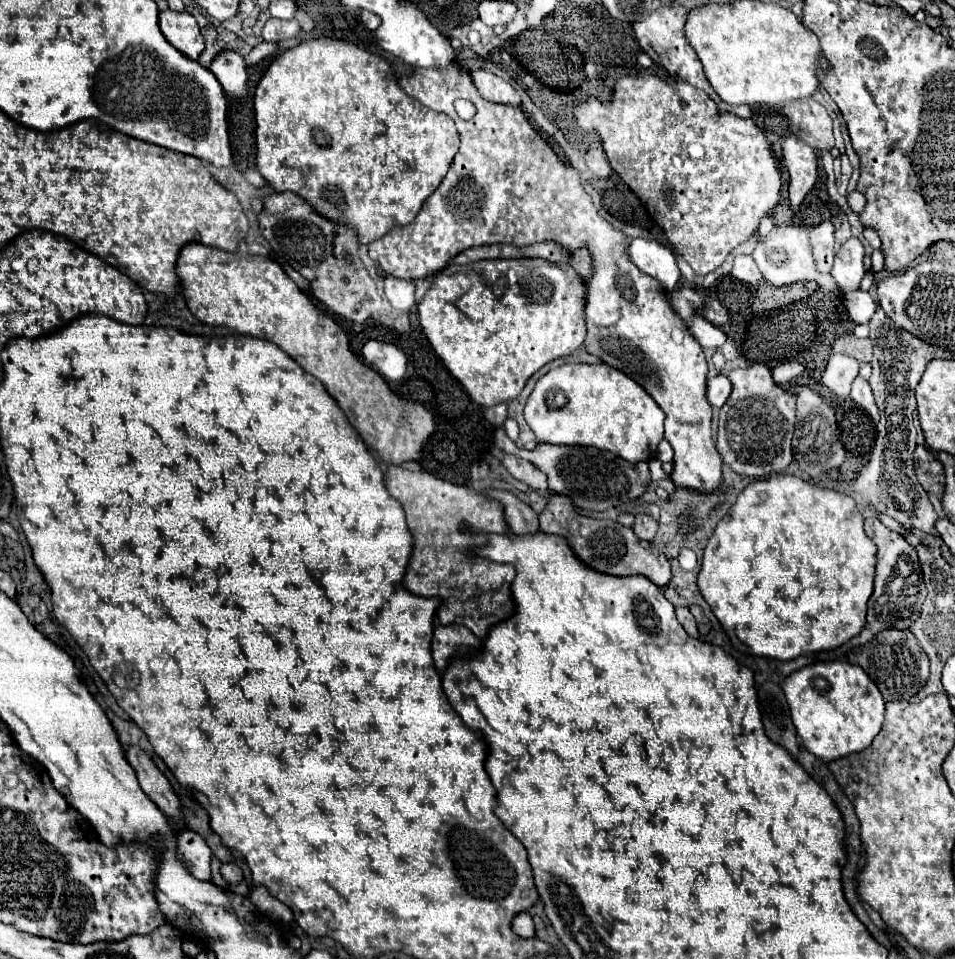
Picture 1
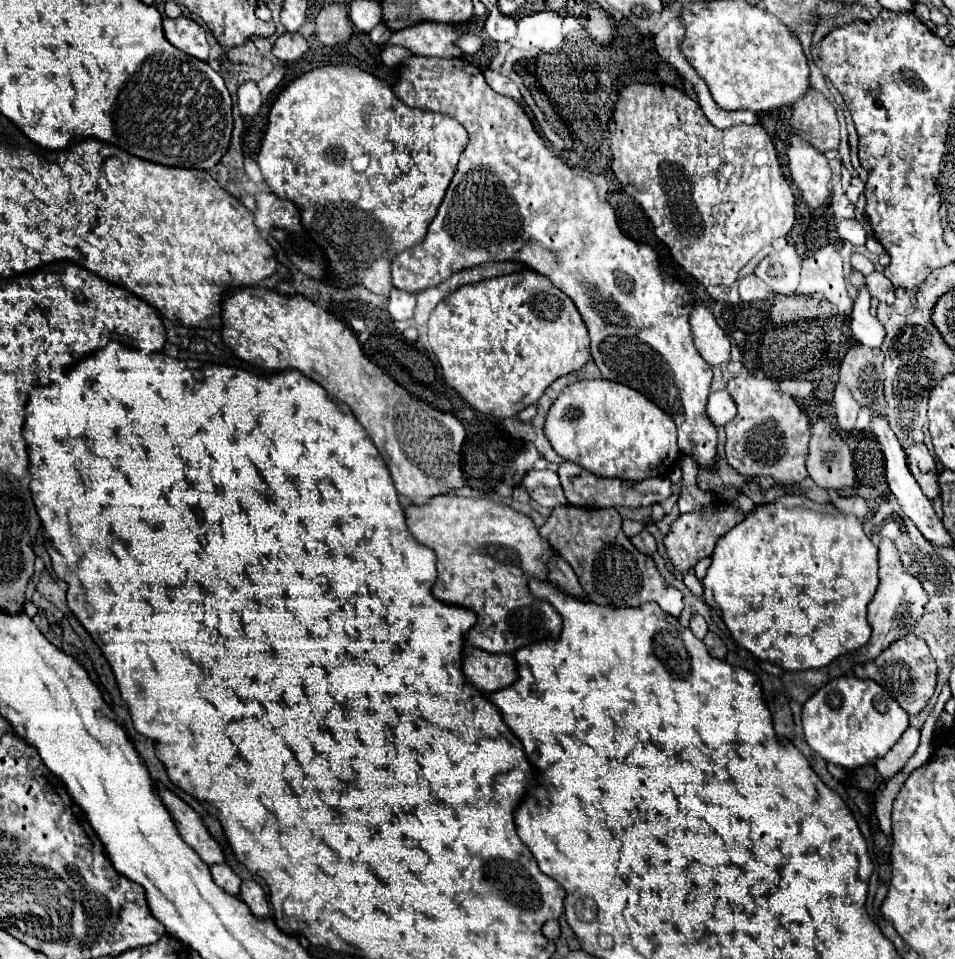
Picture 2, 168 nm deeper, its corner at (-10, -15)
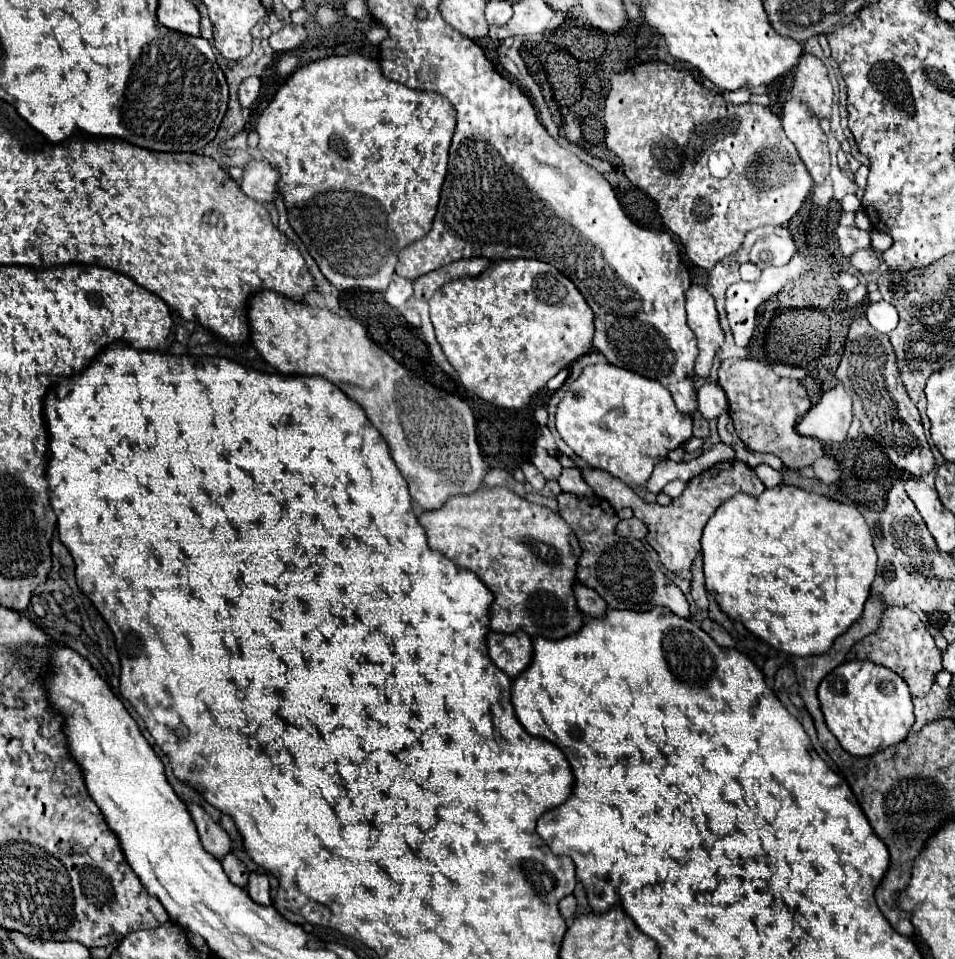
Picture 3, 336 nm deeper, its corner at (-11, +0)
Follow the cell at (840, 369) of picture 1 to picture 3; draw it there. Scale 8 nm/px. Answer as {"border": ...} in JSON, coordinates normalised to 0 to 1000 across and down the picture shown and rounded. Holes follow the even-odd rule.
{"border":[[[877,399],[873,406],[867,406],[857,412],[857,416],[850,416],[850,426],[836,440],[834,448],[838,454],[854,456],[865,464],[882,462],[886,458],[888,445],[892,441],[892,418],[884,404]]]}

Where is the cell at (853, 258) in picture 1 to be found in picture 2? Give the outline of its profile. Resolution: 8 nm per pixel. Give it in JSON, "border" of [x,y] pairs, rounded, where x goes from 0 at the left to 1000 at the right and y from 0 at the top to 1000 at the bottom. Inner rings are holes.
{"border":[[[906,296],[899,298],[897,304],[899,304],[899,309],[895,311],[893,325],[891,325],[891,346],[893,346],[893,352],[899,359],[904,359],[904,361],[920,363],[923,357],[925,357],[927,344],[925,344],[923,336],[910,327],[912,309],[910,309],[910,302],[906,300]]]}

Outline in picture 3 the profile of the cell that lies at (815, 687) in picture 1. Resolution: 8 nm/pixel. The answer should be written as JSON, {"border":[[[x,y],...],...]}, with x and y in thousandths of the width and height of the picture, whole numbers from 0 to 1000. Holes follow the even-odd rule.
{"border":[[[886,689],[877,693],[859,712],[857,729],[867,760],[880,773],[882,781],[896,789],[911,789],[942,775],[957,756],[957,735],[949,710],[913,689]]]}

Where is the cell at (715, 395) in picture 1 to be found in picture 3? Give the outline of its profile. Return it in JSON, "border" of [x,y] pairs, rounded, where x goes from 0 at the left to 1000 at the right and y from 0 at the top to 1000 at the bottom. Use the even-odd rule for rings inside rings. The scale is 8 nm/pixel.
{"border":[[[737,399],[731,406],[731,429],[737,437],[752,437],[762,426],[760,410],[748,399]]]}

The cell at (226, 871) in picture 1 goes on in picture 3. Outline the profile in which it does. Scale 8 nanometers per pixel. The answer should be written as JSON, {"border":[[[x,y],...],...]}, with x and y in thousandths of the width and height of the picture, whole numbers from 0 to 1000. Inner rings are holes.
{"border":[[[262,910],[258,929],[264,935],[264,940],[268,940],[272,944],[283,944],[283,923],[281,923],[281,914],[276,910]]]}

